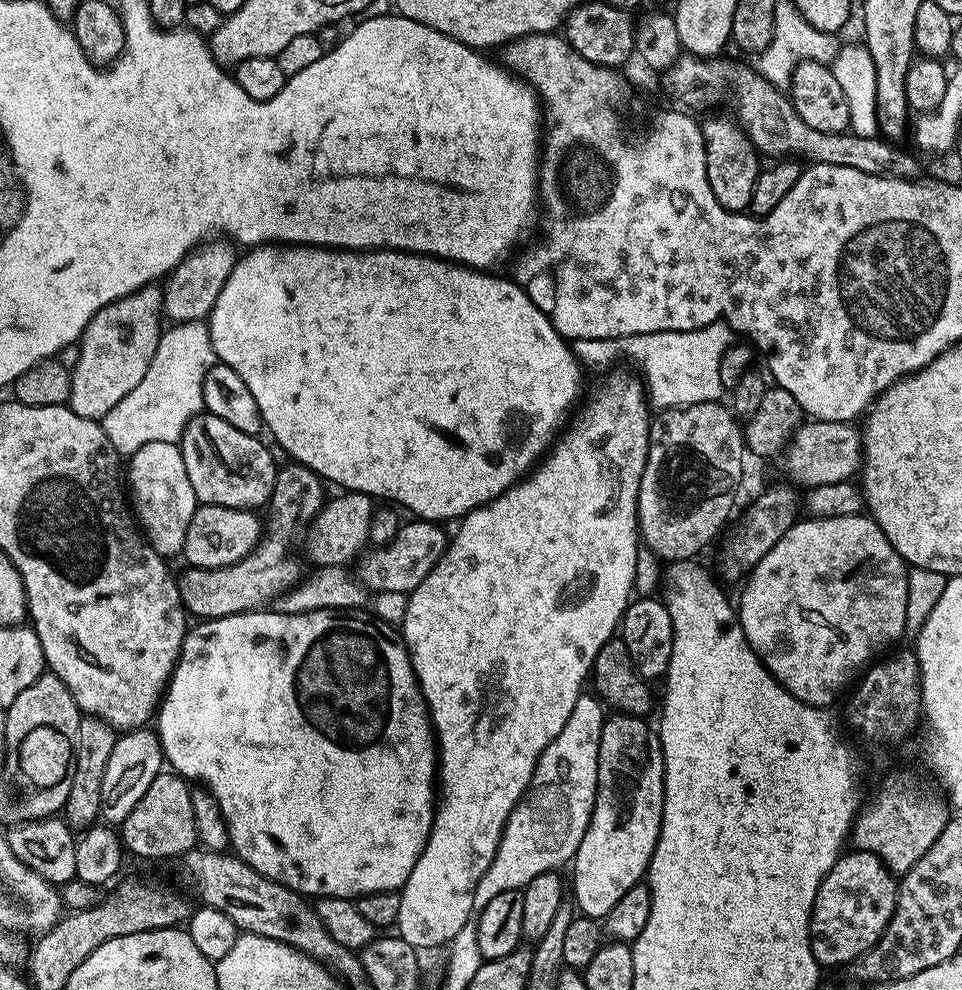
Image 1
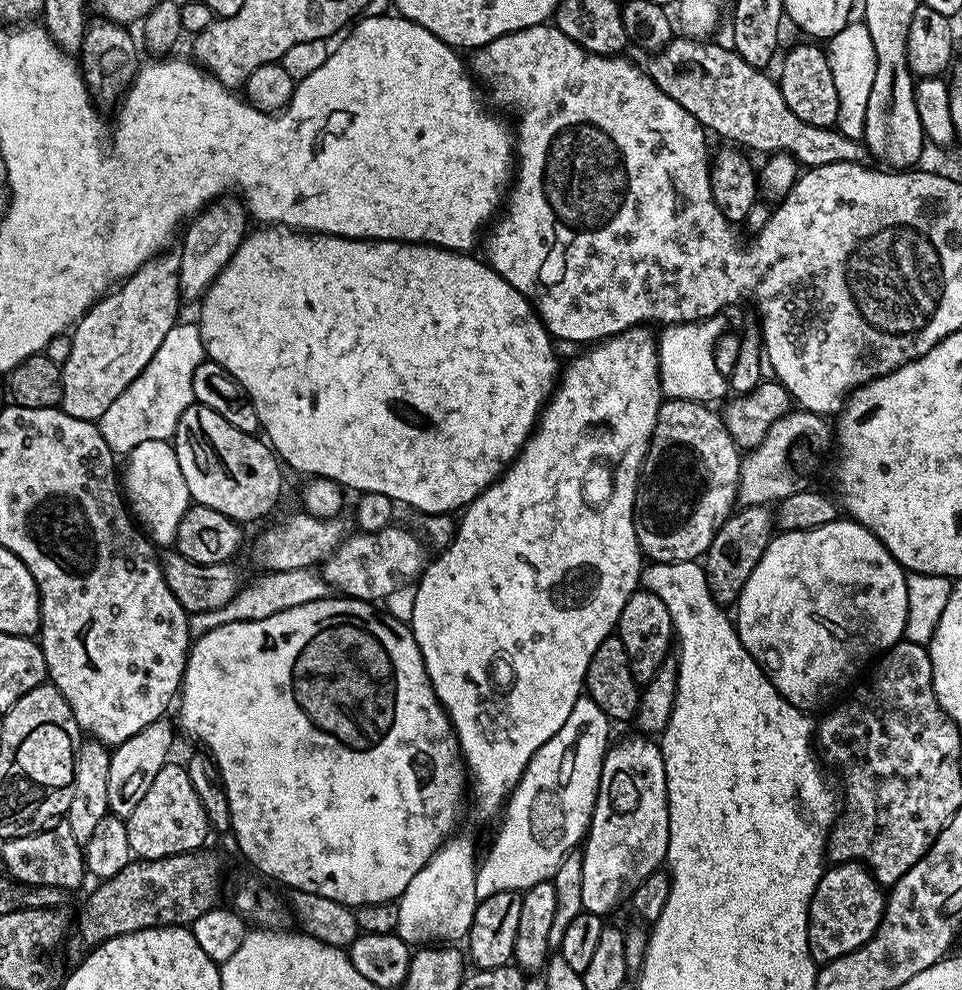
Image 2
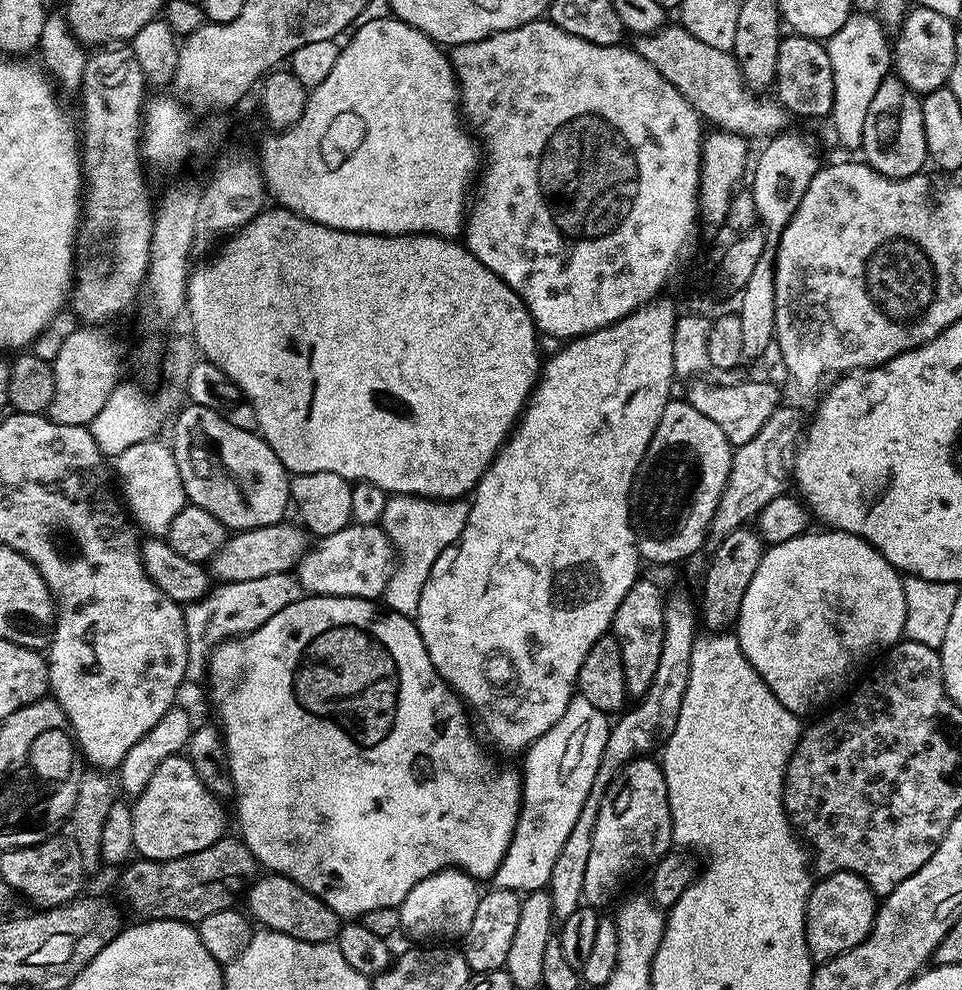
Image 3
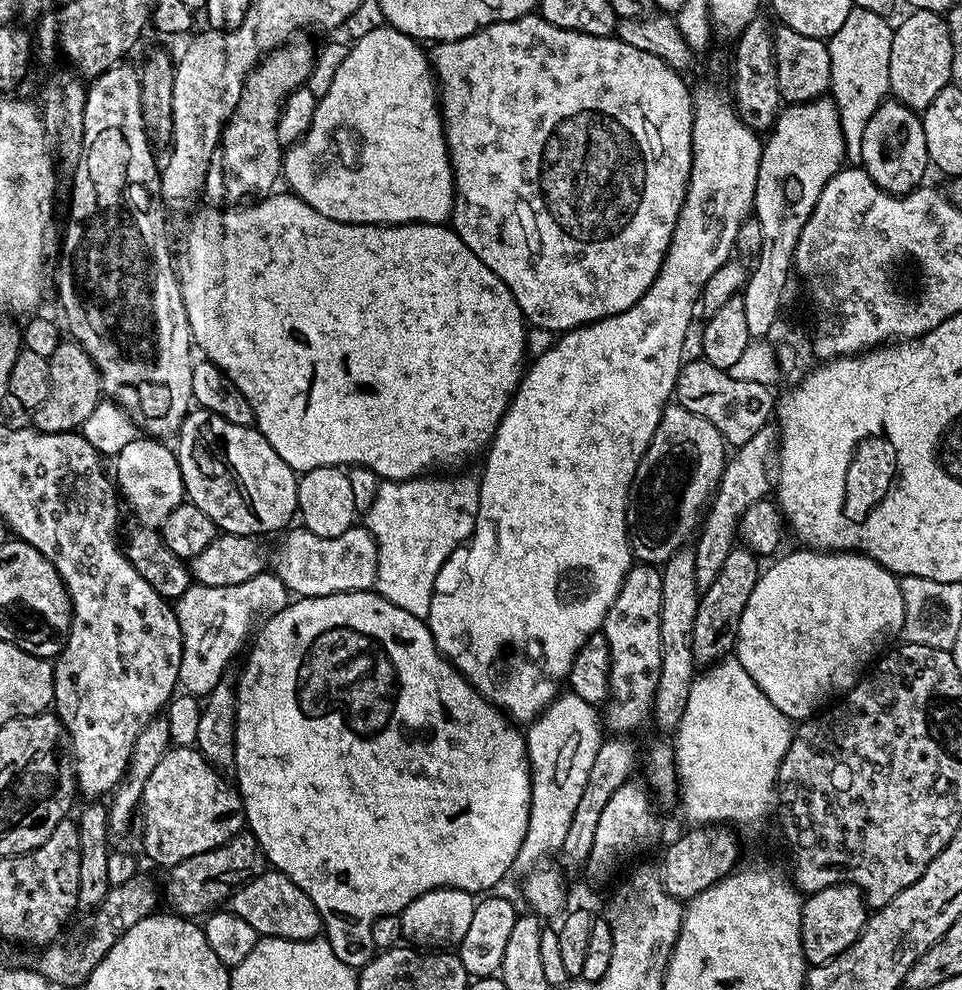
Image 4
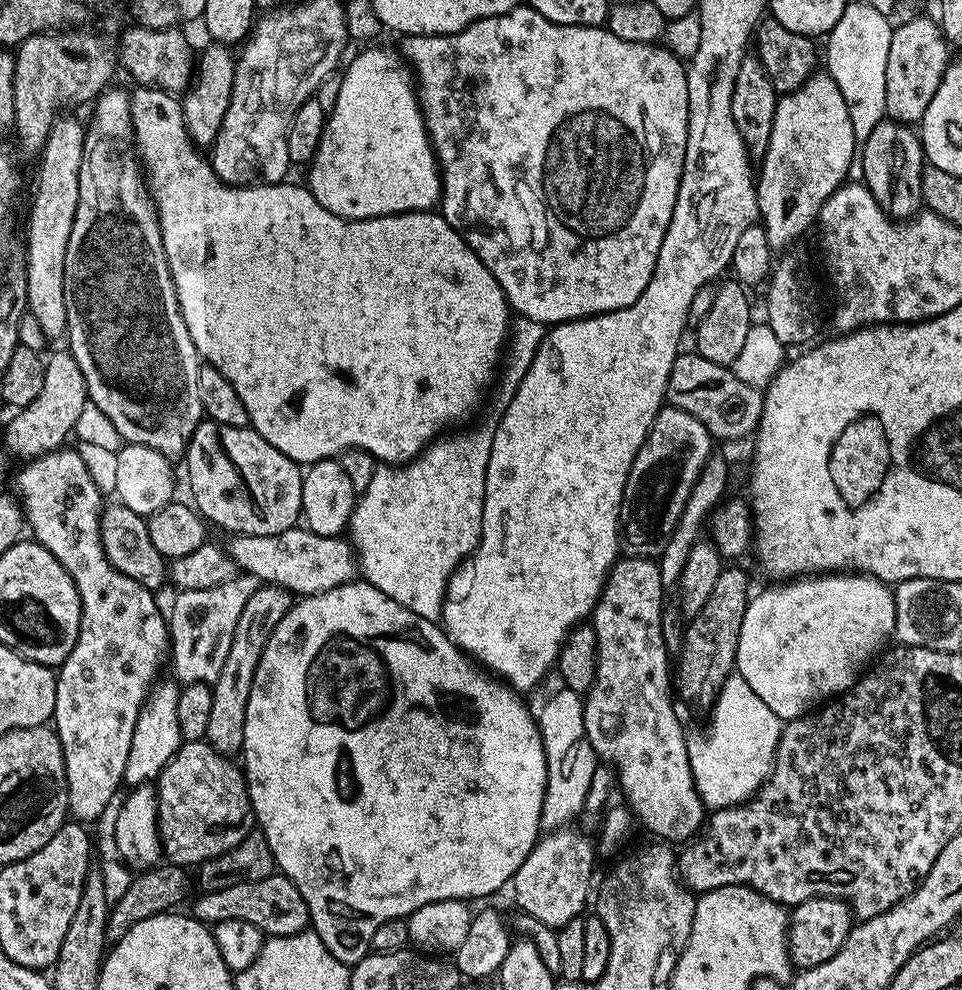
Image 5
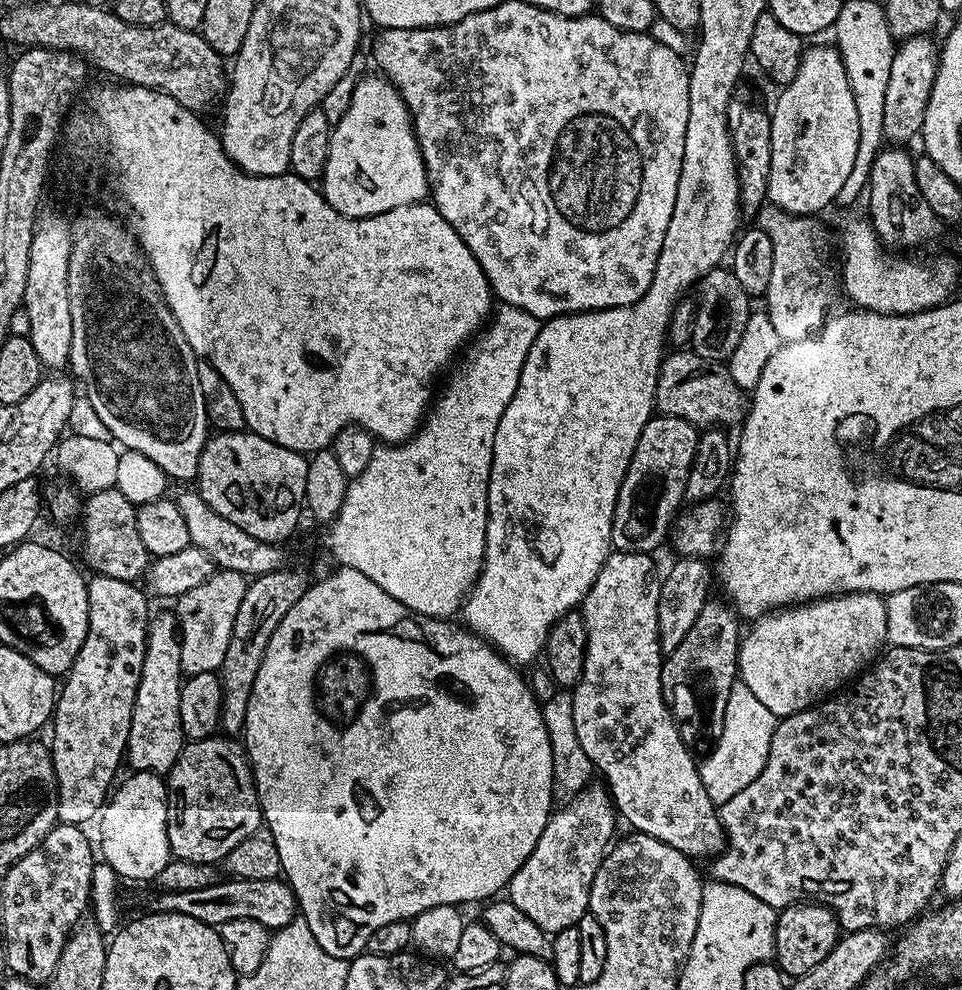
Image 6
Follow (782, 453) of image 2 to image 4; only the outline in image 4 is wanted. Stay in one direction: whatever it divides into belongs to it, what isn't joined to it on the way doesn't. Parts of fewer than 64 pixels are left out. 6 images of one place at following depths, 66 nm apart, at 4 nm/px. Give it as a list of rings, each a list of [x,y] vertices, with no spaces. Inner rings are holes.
[[[765,426],[750,438],[750,442],[739,445],[736,452],[727,457],[724,472],[716,484],[710,503],[702,516],[702,523],[698,528],[698,535],[694,540],[696,553],[694,554],[694,578],[701,590],[708,588],[710,582],[722,570],[726,562],[726,554],[730,554],[734,541],[738,536],[738,527],[742,514],[754,506],[754,502],[765,499],[770,492],[770,472],[768,476],[768,459],[773,459],[774,449],[778,444],[778,432],[775,427]]]

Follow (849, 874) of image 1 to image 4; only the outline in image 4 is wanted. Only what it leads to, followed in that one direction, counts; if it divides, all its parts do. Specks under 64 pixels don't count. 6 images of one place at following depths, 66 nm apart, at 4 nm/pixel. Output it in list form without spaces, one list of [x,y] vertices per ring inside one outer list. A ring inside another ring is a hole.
[[[835,884],[811,893],[800,906],[800,933],[805,961],[809,965],[825,964],[826,961],[842,954],[862,934],[864,923],[868,921],[869,915],[870,909],[864,902],[863,894],[858,890],[858,886],[853,884]]]

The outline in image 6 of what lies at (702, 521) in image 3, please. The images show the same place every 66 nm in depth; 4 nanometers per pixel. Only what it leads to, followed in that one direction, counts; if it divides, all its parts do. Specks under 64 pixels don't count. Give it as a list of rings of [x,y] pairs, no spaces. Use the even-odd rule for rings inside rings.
[[[659,414],[653,415],[646,422],[646,426],[640,430],[638,442],[632,449],[632,457],[626,462],[624,469],[624,480],[616,489],[616,505],[614,506],[614,514],[610,518],[610,544],[615,551],[618,552],[646,552],[649,554],[655,553],[655,548],[663,542],[664,539],[669,539],[670,529],[673,527],[674,521],[681,511],[682,505],[685,503],[684,491],[686,490],[686,478],[690,478],[690,466],[694,462],[694,454],[698,446],[698,438],[700,432],[696,425],[686,422],[682,418],[674,418],[673,416],[662,416]]]

